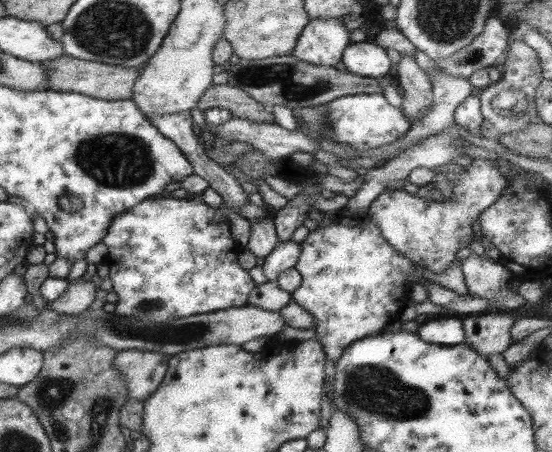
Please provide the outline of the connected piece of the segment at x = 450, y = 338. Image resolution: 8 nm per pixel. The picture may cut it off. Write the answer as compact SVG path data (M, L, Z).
M448 314L429 317L428 324L420 324L418 336L428 344L456 345L463 342L462 323Z

